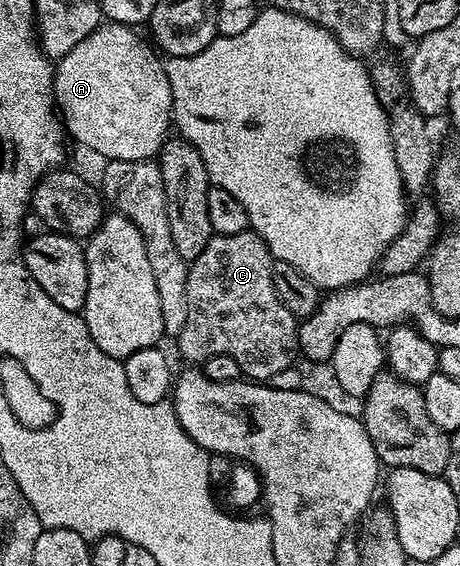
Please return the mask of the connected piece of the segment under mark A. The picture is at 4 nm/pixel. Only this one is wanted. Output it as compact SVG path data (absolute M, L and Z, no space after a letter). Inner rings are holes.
M121 23L101 24L55 66L55 104L67 134L106 161L155 158L172 127L171 83L165 64L138 33Z

